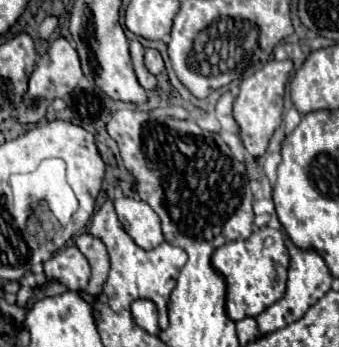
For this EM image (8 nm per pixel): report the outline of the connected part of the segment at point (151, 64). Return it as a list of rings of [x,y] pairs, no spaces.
[[[148,49],[144,53],[144,65],[152,75],[158,75],[158,73],[164,71],[164,61],[162,61],[162,57],[160,57],[160,53],[156,49]]]

